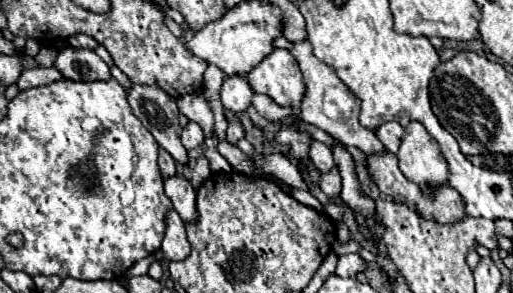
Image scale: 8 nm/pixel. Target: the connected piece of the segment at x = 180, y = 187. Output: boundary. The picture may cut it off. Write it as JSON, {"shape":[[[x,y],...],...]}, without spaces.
{"shape":[[[167,176],[163,180],[165,184],[165,194],[171,198],[173,208],[177,210],[177,214],[191,222],[197,218],[197,210],[195,210],[195,190],[191,186],[191,182],[185,176]]]}

